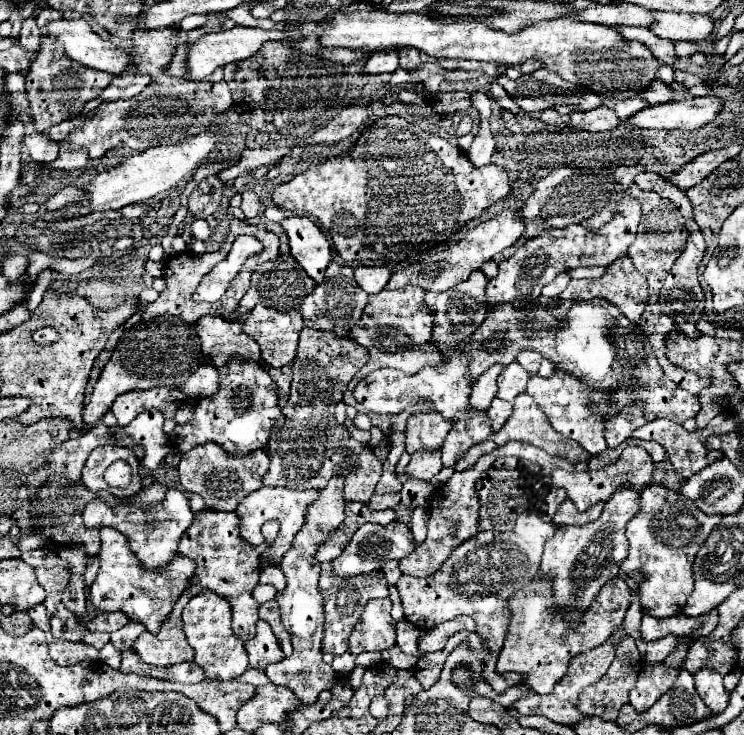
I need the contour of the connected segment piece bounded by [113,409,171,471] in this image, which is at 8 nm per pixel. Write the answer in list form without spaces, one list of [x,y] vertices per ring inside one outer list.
[[[149,409],[149,411],[143,411],[139,417],[135,417],[127,427],[115,427],[113,433],[117,437],[131,435],[135,441],[143,443],[145,459],[141,461],[141,465],[155,471],[171,451],[169,439],[163,433],[163,421],[165,417],[159,411]]]

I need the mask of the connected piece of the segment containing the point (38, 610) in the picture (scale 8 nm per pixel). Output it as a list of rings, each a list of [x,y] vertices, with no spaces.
[[[33,605],[33,607],[29,609],[28,614],[35,627],[39,627],[39,629],[43,629],[43,631],[49,631],[49,617],[47,617],[43,605]]]

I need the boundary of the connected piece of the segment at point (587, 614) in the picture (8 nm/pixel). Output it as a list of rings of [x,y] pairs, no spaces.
[[[537,575],[537,581],[527,583],[515,595],[507,601],[507,609],[511,611],[511,621],[505,635],[503,651],[497,659],[497,673],[521,673],[521,685],[531,687],[539,695],[547,695],[553,691],[553,687],[559,683],[559,679],[565,675],[569,661],[589,651],[595,645],[601,645],[609,639],[611,631],[621,625],[631,601],[631,589],[623,579],[615,579],[613,583],[605,583],[599,591],[599,595],[593,599],[593,603],[583,611],[583,619],[575,631],[565,625],[563,619],[549,615],[549,619],[543,619],[543,613],[563,613],[563,607],[553,603],[551,593],[551,577],[549,575]]]

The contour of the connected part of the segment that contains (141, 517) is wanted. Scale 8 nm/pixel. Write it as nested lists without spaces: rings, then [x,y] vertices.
[[[175,487],[167,489],[165,499],[151,507],[139,507],[139,505],[131,503],[131,497],[129,497],[129,499],[117,499],[115,505],[107,505],[103,499],[93,499],[83,509],[85,527],[89,527],[89,529],[113,527],[113,529],[121,531],[129,541],[129,549],[135,553],[135,557],[147,571],[163,569],[179,555],[177,543],[183,537],[183,533],[189,529],[189,525],[193,523],[193,517],[195,515],[189,507],[189,495]]]

